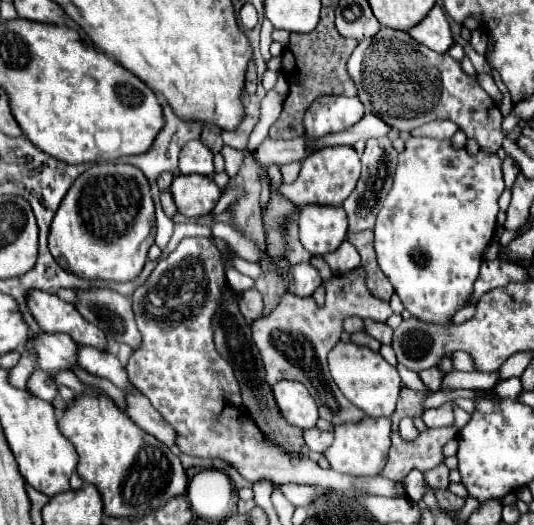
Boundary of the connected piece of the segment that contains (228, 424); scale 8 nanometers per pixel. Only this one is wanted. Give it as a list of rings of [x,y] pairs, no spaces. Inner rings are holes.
[[[185,238],[173,252],[157,260],[151,276],[133,292],[133,314],[141,344],[131,352],[125,370],[129,382],[145,394],[175,428],[177,448],[193,458],[219,458],[251,482],[295,482],[337,488],[341,492],[367,490],[377,496],[399,498],[405,490],[403,484],[395,484],[383,476],[353,478],[335,470],[323,470],[309,458],[293,464],[293,460],[279,448],[273,448],[259,426],[245,416],[247,412],[233,368],[213,346],[211,322],[221,306],[223,290],[227,288],[225,268],[211,238]]]

